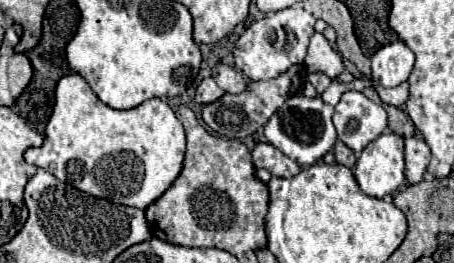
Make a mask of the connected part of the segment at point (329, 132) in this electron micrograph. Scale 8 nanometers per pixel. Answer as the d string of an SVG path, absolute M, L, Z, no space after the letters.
M290 96L282 108L278 108L272 118L264 126L264 136L272 146L282 150L288 158L298 162L300 166L310 166L318 162L328 150L332 150L336 142L336 130L332 124L334 106L326 104L320 96L306 98L306 96Z

